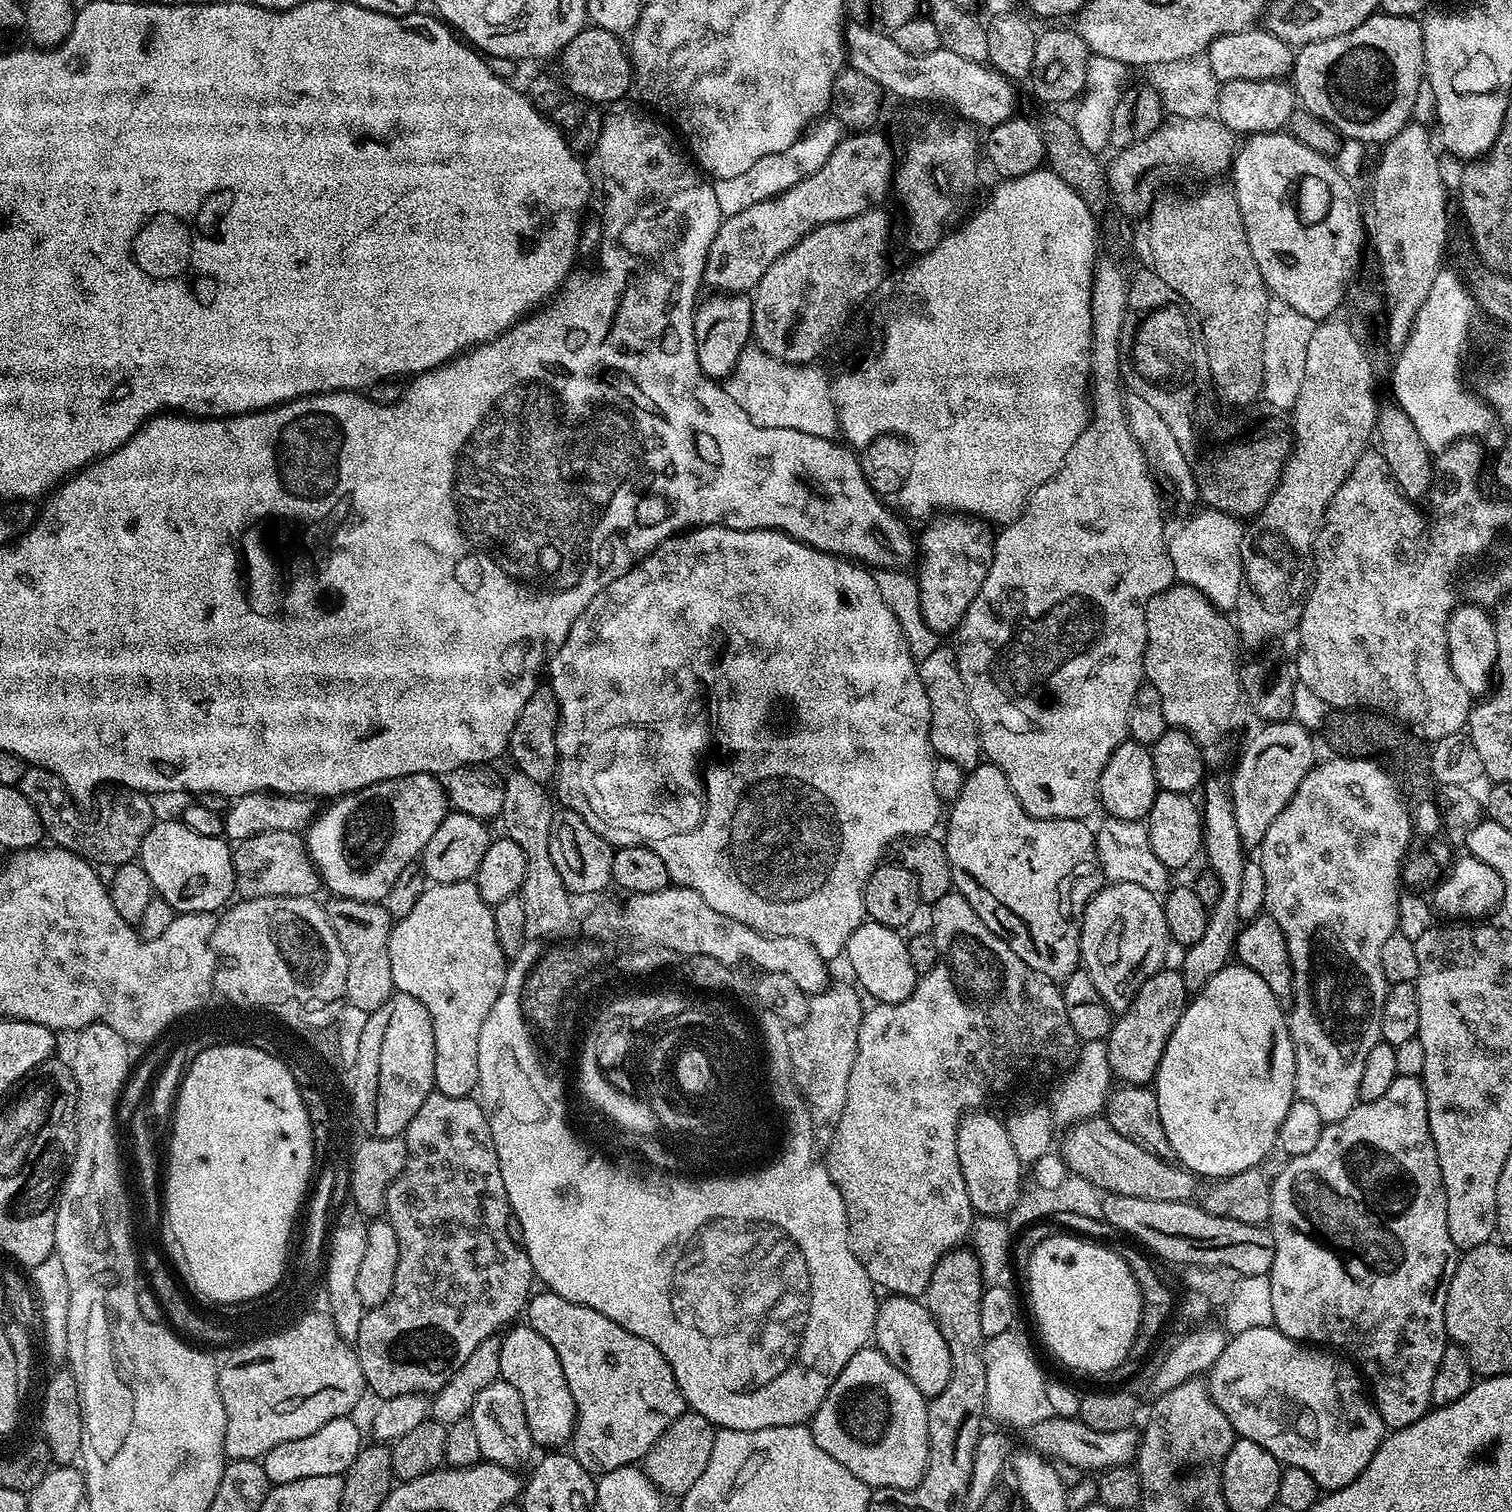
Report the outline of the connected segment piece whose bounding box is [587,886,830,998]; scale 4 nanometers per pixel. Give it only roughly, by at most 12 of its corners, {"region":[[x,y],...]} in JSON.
{"region":[[669,886],[591,909],[592,932],[786,974],[826,992],[806,938],[768,936]]}

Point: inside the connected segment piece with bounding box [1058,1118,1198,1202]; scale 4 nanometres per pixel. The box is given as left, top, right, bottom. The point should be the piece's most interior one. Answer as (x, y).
(1092, 1149)

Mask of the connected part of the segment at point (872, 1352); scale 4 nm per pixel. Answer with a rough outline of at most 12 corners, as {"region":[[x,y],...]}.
{"region":[[875,1346],[812,1415],[869,1489],[913,1488],[928,1400]]}

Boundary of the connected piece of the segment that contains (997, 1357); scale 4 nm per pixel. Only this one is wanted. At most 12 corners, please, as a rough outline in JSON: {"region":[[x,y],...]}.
{"region":[[1015,1331],[987,1337],[986,1412],[1051,1419],[1046,1376]]}

